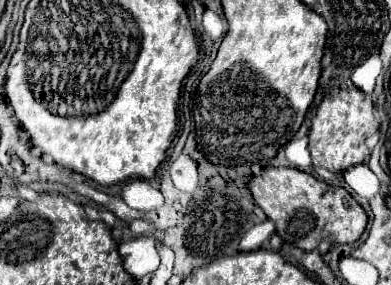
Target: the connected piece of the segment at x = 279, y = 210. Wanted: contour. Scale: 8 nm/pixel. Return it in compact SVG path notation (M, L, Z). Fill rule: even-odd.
M265 168L263 174L253 176L249 180L249 190L253 194L255 204L267 214L269 220L275 222L277 234L285 242L295 244L303 250L315 250L327 232L329 244L353 244L365 232L367 214L349 194L349 208L347 214L339 210L333 202L329 202L329 186L317 180L313 174L307 174L297 168ZM309 212L315 212L309 216ZM307 214L307 216L305 216Z

